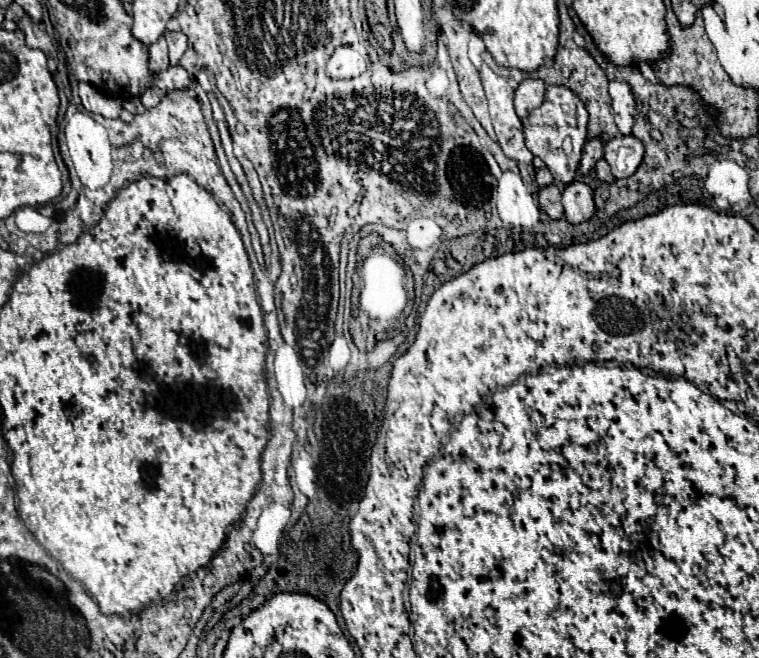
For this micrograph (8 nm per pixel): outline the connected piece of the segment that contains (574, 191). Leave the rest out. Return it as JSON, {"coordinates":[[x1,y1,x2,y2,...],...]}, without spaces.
{"coordinates":[[576,180,576,184,568,184,564,188,562,204,564,204,564,218,570,224,582,224,582,222,590,220,596,212,590,188,578,180]]}

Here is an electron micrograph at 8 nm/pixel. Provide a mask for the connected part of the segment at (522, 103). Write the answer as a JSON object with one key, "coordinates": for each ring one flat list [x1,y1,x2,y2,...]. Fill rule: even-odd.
{"coordinates":[[524,80,520,82,520,86,514,92,514,106,516,106,516,114,520,118,526,118,534,108,542,106,544,102,544,92,546,92,546,84,542,80]]}

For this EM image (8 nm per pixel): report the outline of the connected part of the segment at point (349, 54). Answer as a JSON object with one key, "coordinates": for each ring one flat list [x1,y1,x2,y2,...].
{"coordinates":[[340,46,326,62,326,74,332,80,348,80,356,78,366,70,366,60,350,46]]}

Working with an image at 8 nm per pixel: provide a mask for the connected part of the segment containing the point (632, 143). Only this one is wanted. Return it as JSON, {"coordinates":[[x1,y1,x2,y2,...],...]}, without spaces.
{"coordinates":[[616,134,604,144,604,158,616,178,628,178,636,172,644,156,644,146,636,136]]}

